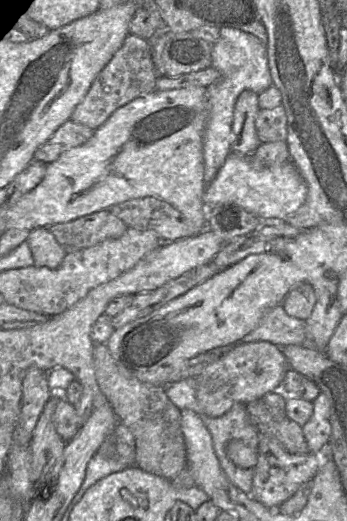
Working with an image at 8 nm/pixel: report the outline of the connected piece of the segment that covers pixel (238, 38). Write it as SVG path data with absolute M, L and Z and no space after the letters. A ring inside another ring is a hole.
M223 27L220 36L212 46L212 65L220 73L220 79L208 86L208 119L203 136L204 181L213 181L226 158L232 153L232 124L234 109L239 95L250 90L256 94L273 85L266 46L254 35L236 28Z

